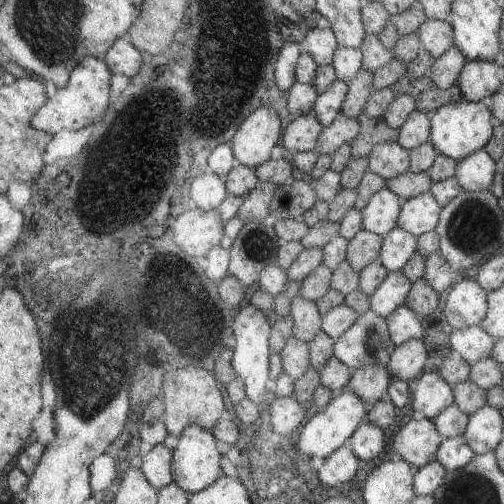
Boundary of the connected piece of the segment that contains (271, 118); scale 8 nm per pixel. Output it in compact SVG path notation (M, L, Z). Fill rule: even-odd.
M272 108L253 109L249 116L245 116L245 120L239 124L237 132L229 140L235 164L249 168L255 168L259 164L263 164L265 160L270 158L271 148L276 146L279 134L281 134L281 124L277 113L273 112Z

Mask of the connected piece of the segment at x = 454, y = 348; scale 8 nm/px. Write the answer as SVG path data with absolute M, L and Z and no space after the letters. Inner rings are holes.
M479 325L452 329L448 338L452 355L469 364L473 364L480 358L489 357L495 341Z

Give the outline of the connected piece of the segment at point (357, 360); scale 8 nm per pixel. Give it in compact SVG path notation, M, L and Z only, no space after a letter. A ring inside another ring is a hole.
M367 311L333 341L332 355L353 369L369 364L385 367L393 348L384 318Z

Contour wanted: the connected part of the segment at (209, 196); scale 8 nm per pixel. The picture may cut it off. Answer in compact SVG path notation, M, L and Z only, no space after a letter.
M207 172L191 180L189 186L189 198L197 209L204 211L217 208L217 205L227 196L224 179Z

